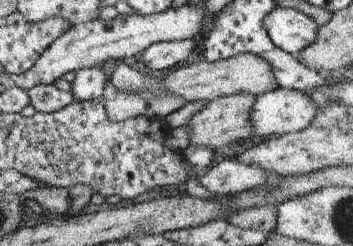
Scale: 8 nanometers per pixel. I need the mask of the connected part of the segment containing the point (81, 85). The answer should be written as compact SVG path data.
M103 65L94 68L85 68L75 72L75 79L72 81L72 96L77 102L90 102L102 100L104 85L109 82L104 73Z

